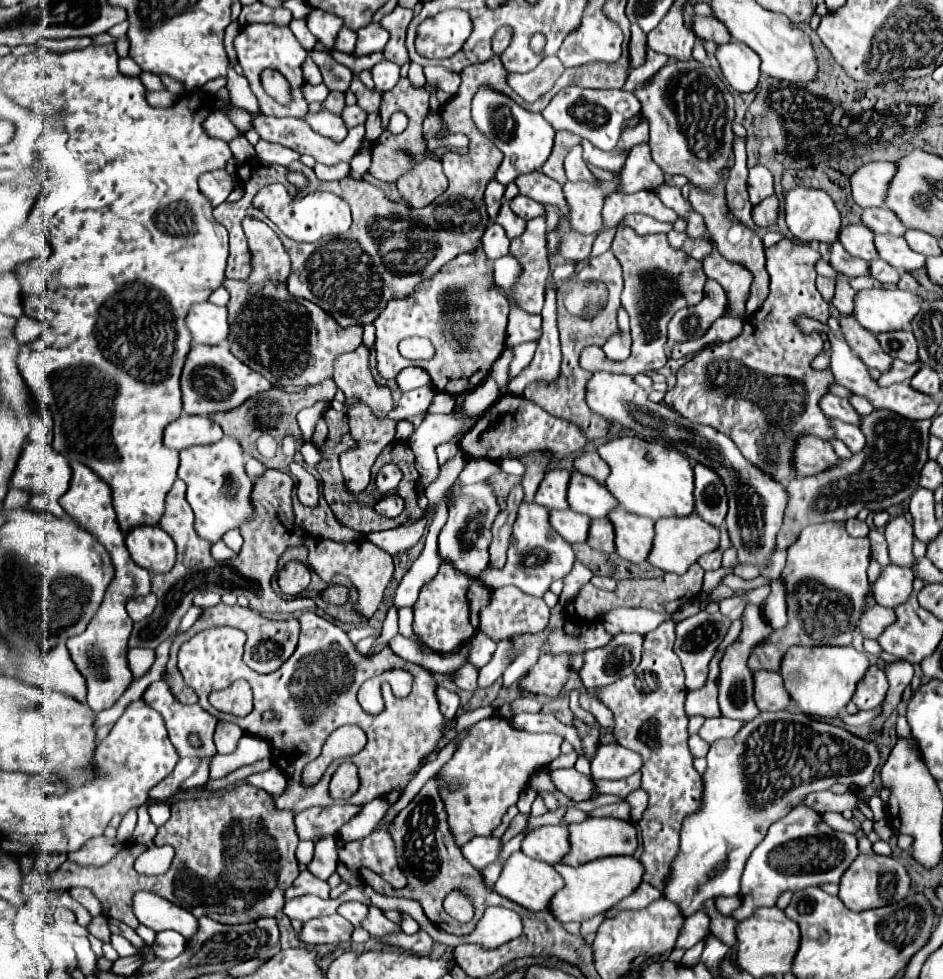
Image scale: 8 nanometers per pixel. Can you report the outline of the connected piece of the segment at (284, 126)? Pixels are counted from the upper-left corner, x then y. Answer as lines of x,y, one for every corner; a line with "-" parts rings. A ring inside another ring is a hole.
258,114
254,120
252,120
252,126
254,130
260,134
262,140
268,140
268,142
276,142
276,144
282,144
286,148
292,148
300,154
310,154
316,162
322,162
322,164
338,164
338,162
350,162
352,156
358,152
361,146
362,140
365,136
365,125
358,125
348,130
348,138
344,142
332,142
330,138
324,138
320,134
316,134
304,120
300,118
272,118
272,116
264,116
264,114

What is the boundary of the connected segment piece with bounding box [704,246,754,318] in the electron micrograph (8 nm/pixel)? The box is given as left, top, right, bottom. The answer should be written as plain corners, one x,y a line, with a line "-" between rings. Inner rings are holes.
714,246
714,254
708,254
704,258
704,272
708,278
714,278
724,286
730,298
728,314
744,318
744,312
746,312
744,302
754,276
744,266
738,266
738,262
726,262
726,258
718,254
716,246

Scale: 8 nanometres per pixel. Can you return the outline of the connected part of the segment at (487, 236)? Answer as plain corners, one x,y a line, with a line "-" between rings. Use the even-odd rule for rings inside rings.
491,222
482,237
482,243
489,261
509,254
510,240
505,230
494,222

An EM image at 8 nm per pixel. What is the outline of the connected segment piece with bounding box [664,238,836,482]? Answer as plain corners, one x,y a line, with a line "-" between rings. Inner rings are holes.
782,238
778,244
766,250
766,270
770,274
770,294
764,306
744,322
744,330
738,338
730,342
714,342
700,350
692,360
688,360
676,374
676,386
670,388
664,396
664,402
676,410
680,416
686,416
690,422
708,424
722,434
730,436
734,444
740,448
742,456
754,466
766,470
778,482
786,482
794,476
794,466
790,464
790,450
794,450
794,438
802,438
802,434
814,434
824,442
836,438
830,420
822,414
818,402
822,394
830,392
834,384
834,374
828,370
812,368
812,360
824,352
824,342
818,331
804,336
799,327
792,322
796,314
804,314
816,318
826,324
829,315
829,304
816,290
816,272
814,264
820,254
808,244
796,244
790,238

